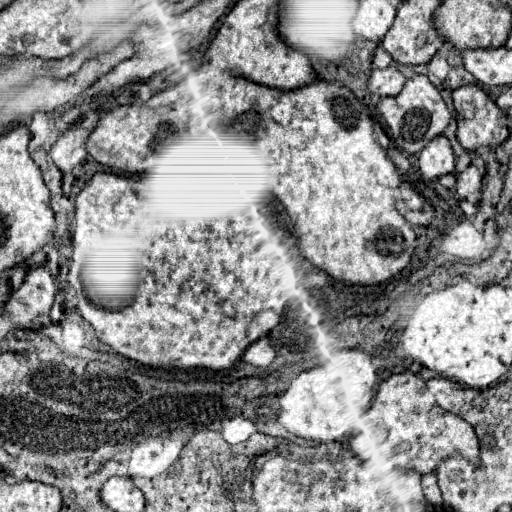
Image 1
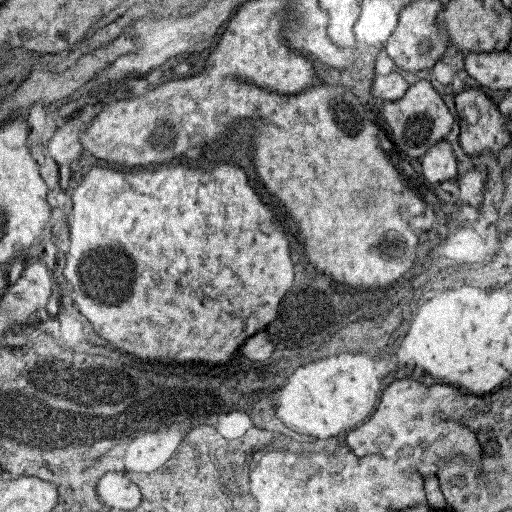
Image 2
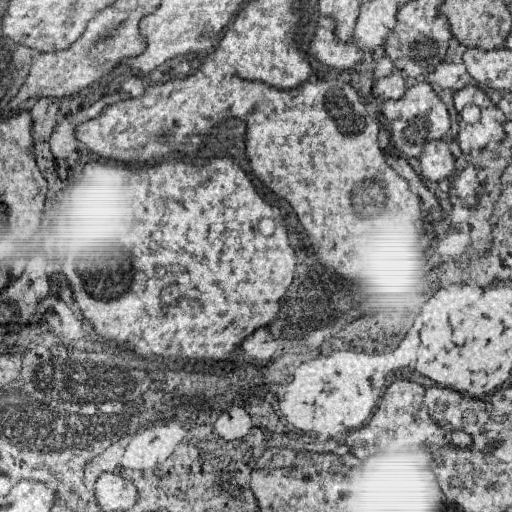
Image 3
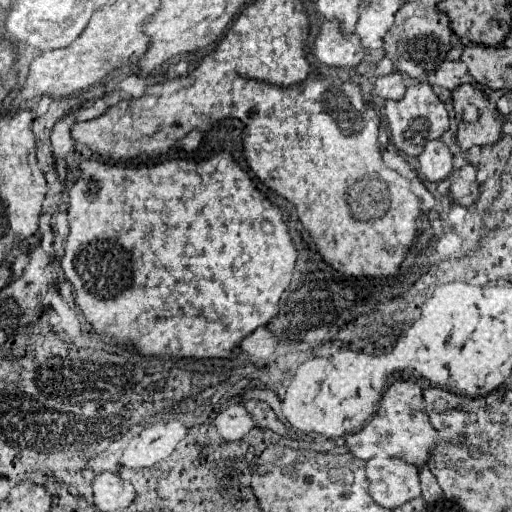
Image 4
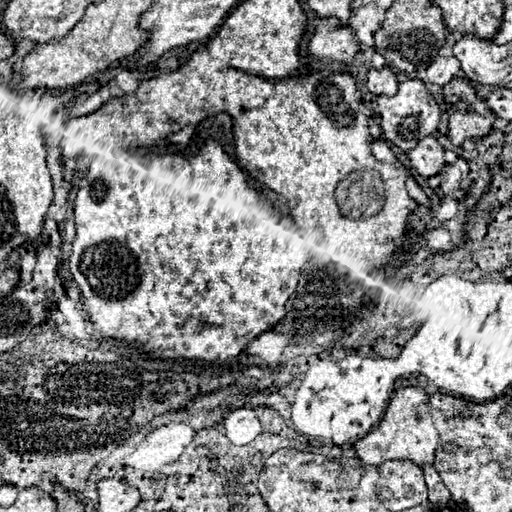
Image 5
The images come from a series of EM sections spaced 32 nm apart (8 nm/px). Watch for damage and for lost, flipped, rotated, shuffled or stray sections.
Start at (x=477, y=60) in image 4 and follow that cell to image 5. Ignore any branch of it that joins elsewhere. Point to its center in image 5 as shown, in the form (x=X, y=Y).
(x=491, y=65)

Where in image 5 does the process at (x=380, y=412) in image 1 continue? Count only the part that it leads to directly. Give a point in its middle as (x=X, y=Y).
(x=408, y=429)

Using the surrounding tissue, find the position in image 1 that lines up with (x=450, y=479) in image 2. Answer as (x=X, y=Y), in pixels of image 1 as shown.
(x=447, y=474)

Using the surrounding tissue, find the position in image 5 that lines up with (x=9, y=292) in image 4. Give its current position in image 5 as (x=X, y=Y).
(x=17, y=296)

